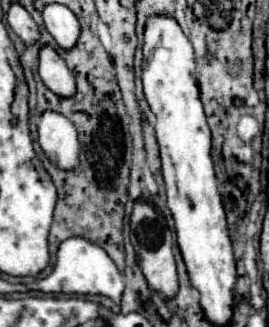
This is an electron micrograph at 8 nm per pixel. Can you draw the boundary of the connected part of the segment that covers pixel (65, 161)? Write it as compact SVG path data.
M45 110L39 118L39 146L51 160L51 164L71 170L79 164L79 140L77 130L63 114Z

